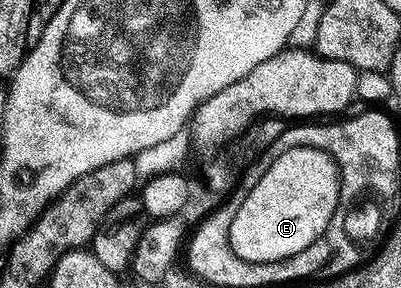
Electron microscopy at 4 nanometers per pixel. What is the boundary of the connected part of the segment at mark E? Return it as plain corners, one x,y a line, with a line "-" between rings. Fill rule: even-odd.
292,148
287,154
279,154
235,215
229,227
231,250
252,264
291,258
307,250
328,233
340,189
337,164
321,148

